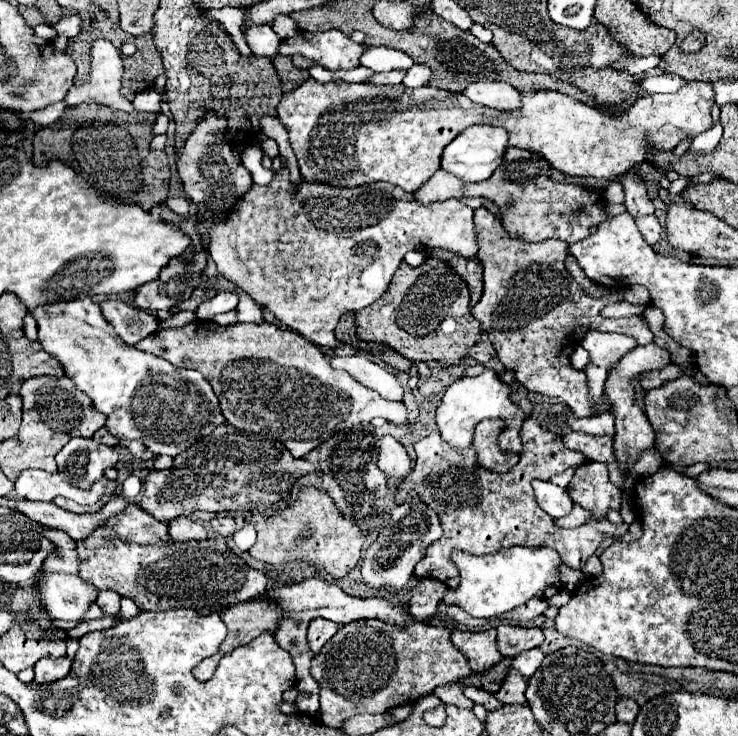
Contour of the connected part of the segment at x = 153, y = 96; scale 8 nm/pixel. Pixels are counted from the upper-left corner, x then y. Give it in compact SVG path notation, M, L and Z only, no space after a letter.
M155 90L149 92L141 92L135 96L133 100L135 110L143 110L143 112L161 112L161 96Z

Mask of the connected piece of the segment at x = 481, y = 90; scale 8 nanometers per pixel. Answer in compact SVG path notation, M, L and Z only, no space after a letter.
M475 82L463 94L473 102L493 110L521 108L521 94L507 82Z

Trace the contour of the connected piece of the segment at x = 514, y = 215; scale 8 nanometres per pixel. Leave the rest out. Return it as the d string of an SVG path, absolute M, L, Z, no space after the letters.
M507 148L501 166L483 182L463 182L457 176L437 170L417 192L417 200L423 204L447 198L471 198L481 196L491 200L501 210L501 222L509 236L525 242L541 242L547 238L559 238L567 244L587 238L589 228L601 224L605 218L605 196L595 190L589 192L575 184L557 184L547 176L549 164L539 154L521 148Z

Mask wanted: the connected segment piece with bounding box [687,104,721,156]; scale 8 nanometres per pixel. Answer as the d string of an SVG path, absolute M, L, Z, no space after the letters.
M717 104L713 106L713 120L715 120L713 128L699 134L699 136L695 136L695 140L687 148L687 154L691 154L691 156L711 154L717 148L717 144L721 140L721 124L719 124L719 106Z

